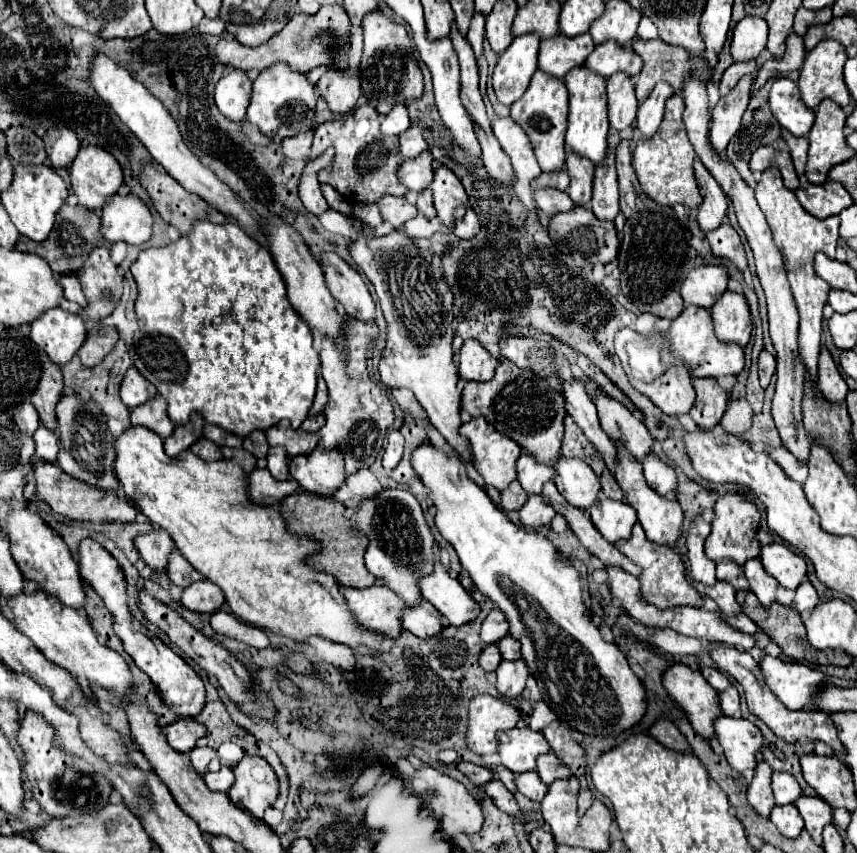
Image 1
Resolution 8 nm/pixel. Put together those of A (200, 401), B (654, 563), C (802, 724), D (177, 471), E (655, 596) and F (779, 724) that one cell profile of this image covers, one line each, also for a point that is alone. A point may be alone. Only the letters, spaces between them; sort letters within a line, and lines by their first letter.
A
B E
C F
D

